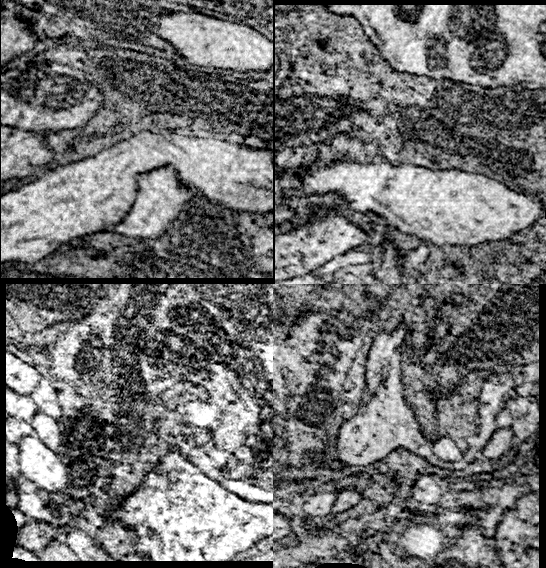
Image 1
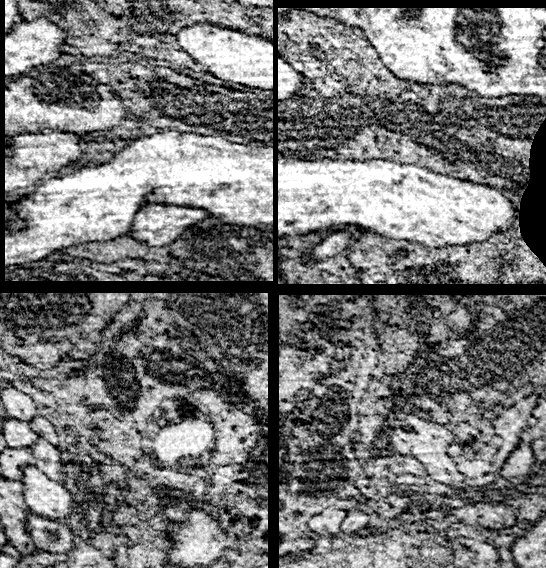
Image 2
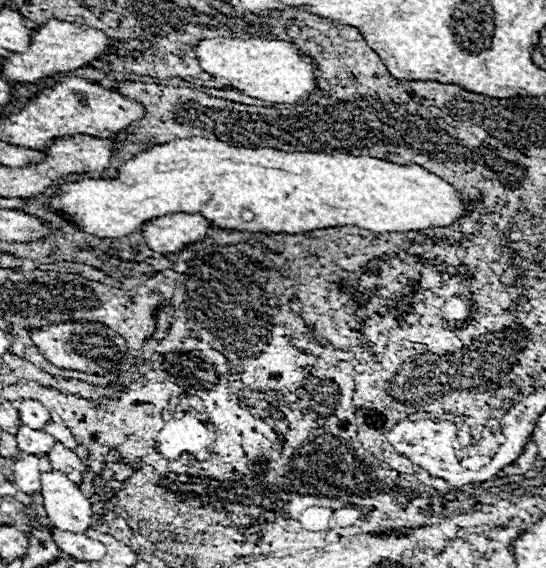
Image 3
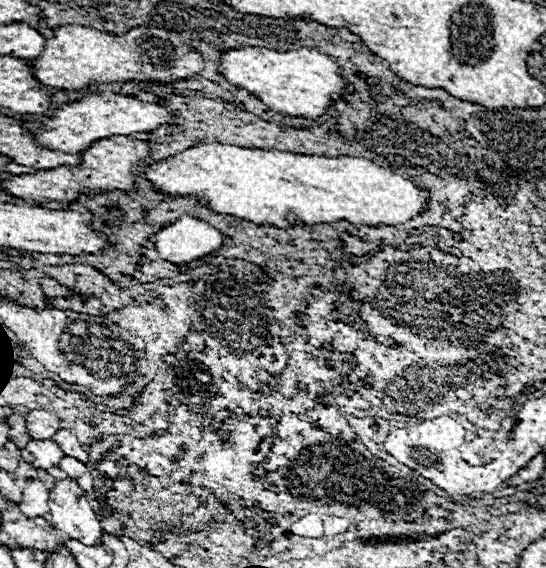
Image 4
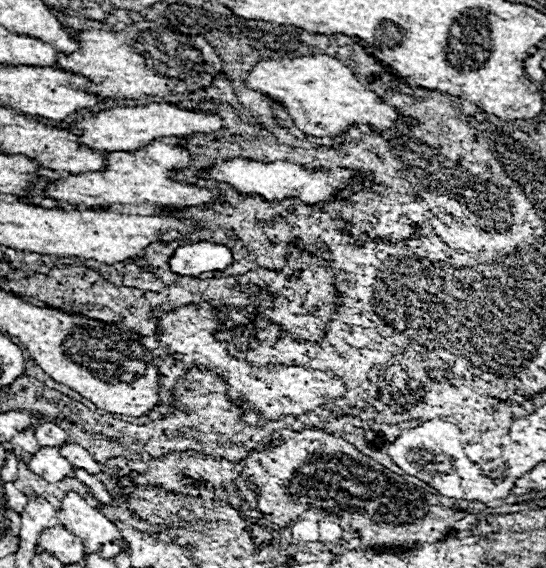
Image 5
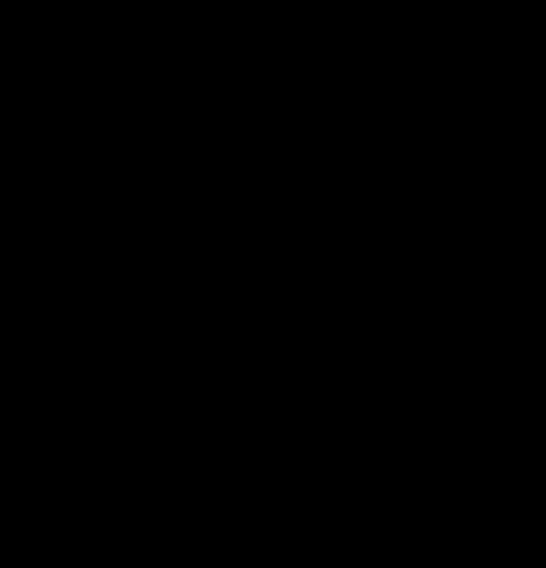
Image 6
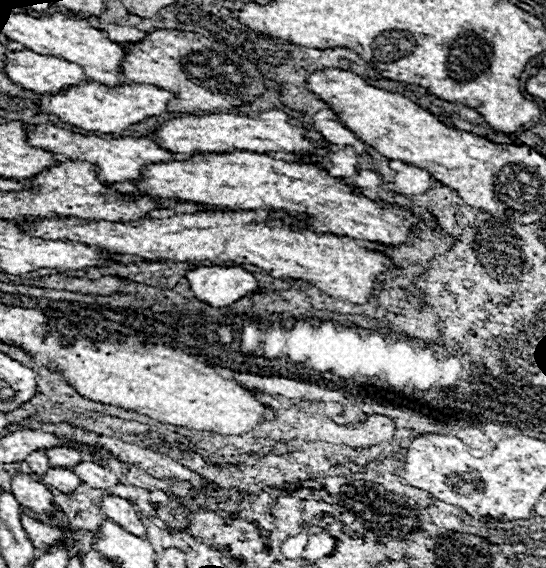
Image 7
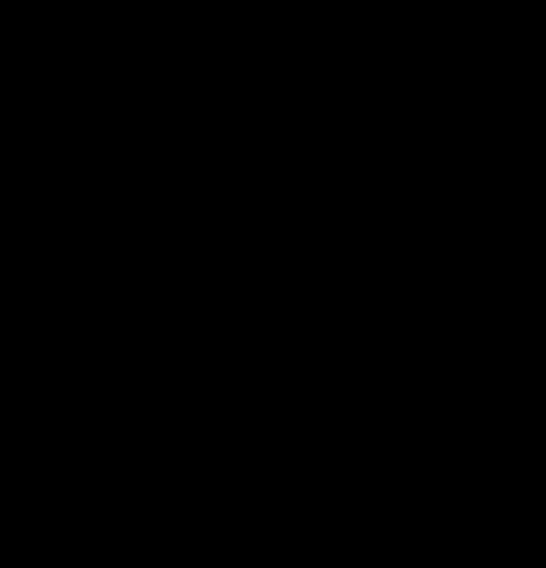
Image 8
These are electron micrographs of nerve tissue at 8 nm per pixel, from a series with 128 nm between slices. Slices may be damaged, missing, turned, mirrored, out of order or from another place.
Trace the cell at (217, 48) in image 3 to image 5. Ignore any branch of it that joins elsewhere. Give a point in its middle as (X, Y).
(323, 97)

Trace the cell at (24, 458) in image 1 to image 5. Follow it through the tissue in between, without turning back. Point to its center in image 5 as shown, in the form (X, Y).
(100, 536)

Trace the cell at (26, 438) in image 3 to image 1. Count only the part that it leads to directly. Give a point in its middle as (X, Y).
(18, 406)

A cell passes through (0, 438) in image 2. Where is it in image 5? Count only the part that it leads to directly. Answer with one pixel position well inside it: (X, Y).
(9, 472)

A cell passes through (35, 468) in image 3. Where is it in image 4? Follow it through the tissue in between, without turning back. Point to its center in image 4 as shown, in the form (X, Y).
(35, 504)

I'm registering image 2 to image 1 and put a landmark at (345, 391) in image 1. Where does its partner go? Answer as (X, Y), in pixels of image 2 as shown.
(358, 401)

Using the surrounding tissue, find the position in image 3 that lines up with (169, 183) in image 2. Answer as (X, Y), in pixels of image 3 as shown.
(165, 186)

